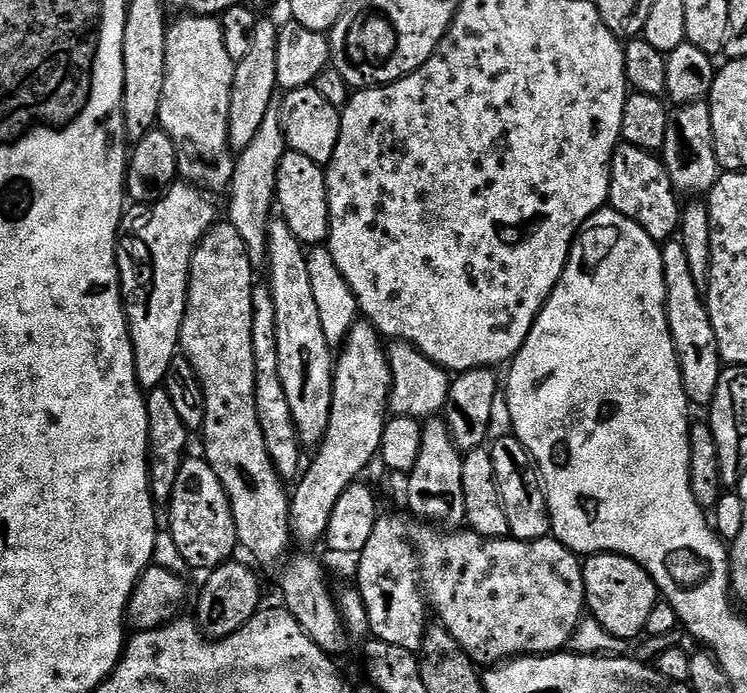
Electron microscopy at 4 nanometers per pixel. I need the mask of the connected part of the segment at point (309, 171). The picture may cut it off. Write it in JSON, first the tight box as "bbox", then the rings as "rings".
{"bbox":[275,150,330,246],"rings":[[[288,150],[281,158],[277,168],[275,203],[278,212],[294,230],[294,238],[298,238],[305,246],[320,246],[328,239],[330,230],[330,206],[328,205],[328,177],[321,165],[310,162],[306,154],[298,154]]]}

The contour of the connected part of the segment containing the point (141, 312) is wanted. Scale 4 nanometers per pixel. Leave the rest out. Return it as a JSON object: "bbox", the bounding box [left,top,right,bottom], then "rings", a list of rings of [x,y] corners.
{"bbox":[116,182,218,390],"rings":[[[177,182],[155,202],[129,207],[120,223],[120,239],[116,241],[120,293],[124,295],[136,373],[140,376],[140,387],[145,390],[163,385],[166,370],[170,370],[170,362],[178,355],[192,256],[200,239],[218,220],[216,204],[211,199],[215,200],[194,184]]]}

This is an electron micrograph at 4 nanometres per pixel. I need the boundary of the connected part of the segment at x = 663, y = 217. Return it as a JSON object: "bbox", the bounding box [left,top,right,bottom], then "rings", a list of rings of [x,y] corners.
{"bbox":[608,143,682,242],"rings":[[[621,143],[611,153],[610,163],[612,173],[608,204],[611,211],[622,214],[642,226],[642,230],[646,230],[646,234],[650,234],[654,241],[667,242],[673,239],[680,231],[682,200],[679,200],[681,197],[678,195],[678,189],[672,185],[663,159],[633,144]]]}

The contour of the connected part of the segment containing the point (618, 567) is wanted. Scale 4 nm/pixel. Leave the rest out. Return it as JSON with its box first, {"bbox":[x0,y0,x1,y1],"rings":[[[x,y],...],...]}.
{"bbox":[583,552,658,642],"rings":[[[598,552],[589,555],[583,561],[584,565],[584,599],[587,611],[591,619],[597,620],[610,634],[614,634],[622,642],[628,642],[635,636],[645,635],[644,627],[650,619],[650,610],[654,610],[658,593],[655,582],[650,578],[650,574],[642,566],[638,566],[636,560],[628,556],[620,556],[617,552]]]}

